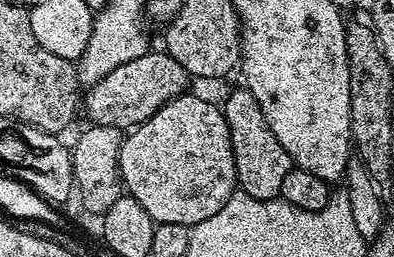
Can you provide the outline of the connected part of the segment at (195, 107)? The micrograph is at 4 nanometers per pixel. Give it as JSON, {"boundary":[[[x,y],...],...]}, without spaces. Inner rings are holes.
{"boundary":[[[193,93],[168,101],[168,105],[160,108],[151,119],[133,128],[123,138],[118,174],[123,188],[133,199],[140,201],[140,205],[144,205],[144,213],[148,213],[155,224],[175,223],[191,228],[195,223],[208,221],[212,213],[220,213],[238,187],[236,161],[232,157],[232,141],[228,137],[228,121],[222,116],[221,106]]]}

